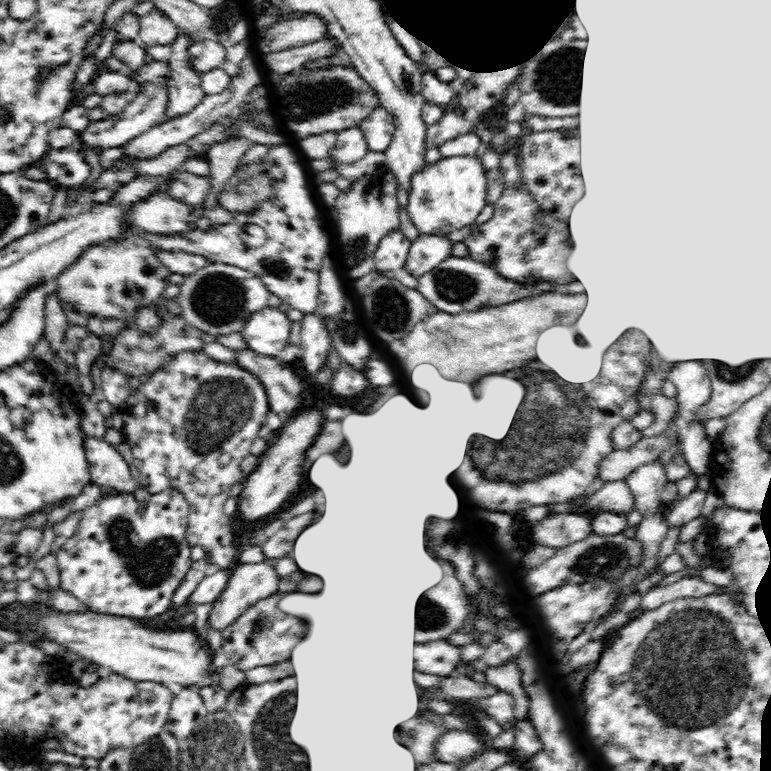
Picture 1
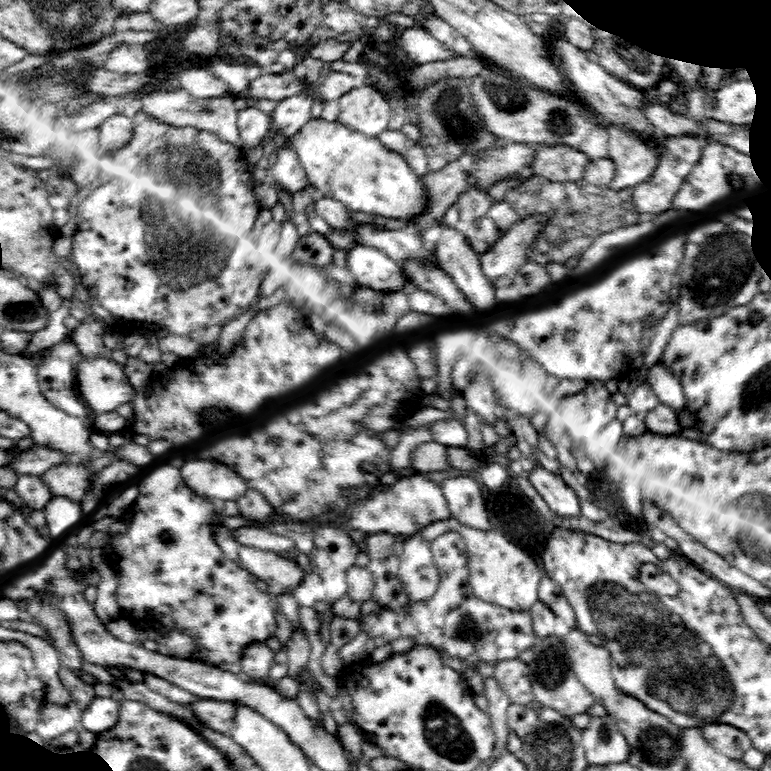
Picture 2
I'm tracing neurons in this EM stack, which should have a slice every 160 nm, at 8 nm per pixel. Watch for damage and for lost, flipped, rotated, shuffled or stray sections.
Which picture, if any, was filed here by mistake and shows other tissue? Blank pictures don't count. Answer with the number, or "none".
none

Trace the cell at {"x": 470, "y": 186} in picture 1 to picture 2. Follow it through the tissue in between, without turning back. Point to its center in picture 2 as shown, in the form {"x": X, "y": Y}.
{"x": 359, "y": 171}

